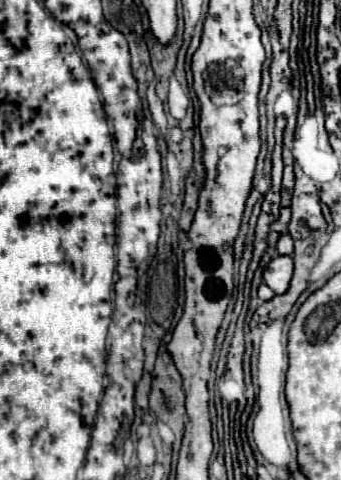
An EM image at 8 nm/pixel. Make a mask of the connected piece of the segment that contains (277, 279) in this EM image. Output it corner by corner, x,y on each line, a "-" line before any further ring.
275,257
265,273
263,273
263,281
277,293
283,295
289,291
291,287
291,279
293,279
293,257

